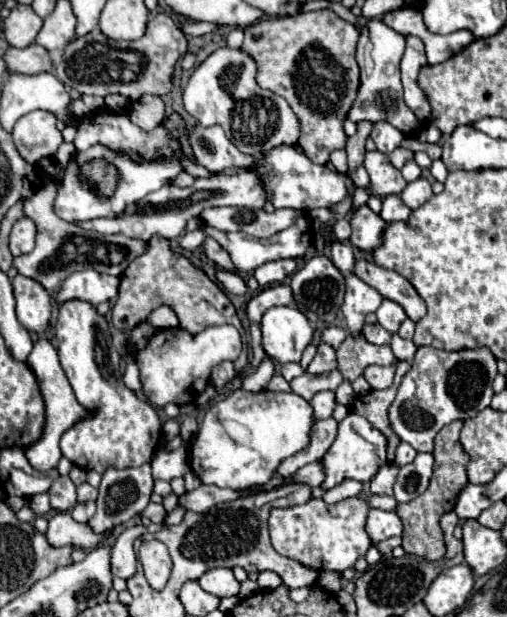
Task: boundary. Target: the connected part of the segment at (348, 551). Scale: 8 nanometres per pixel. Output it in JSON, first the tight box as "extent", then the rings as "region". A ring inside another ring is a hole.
{"extent":[269,497,373,571],"region":[[[349,497],[339,503],[327,505],[323,499],[311,499],[303,505],[273,509],[269,517],[271,545],[283,557],[295,559],[313,569],[333,569],[345,571],[355,565],[359,557],[367,553],[373,545],[365,529],[365,517],[369,515],[369,505],[361,497]]]}

